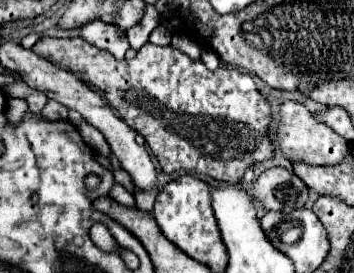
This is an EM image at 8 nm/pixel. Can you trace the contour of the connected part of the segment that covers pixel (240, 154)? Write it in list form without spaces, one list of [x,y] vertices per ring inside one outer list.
[[[42,37],[34,47],[34,53],[52,61],[56,67],[68,69],[80,81],[90,87],[98,87],[108,105],[136,131],[140,133],[150,151],[156,155],[164,173],[186,171],[196,175],[214,177],[228,183],[238,183],[244,175],[244,169],[250,163],[264,161],[272,157],[272,145],[268,141],[268,123],[270,123],[270,105],[258,93],[256,83],[244,71],[220,67],[218,71],[208,71],[202,61],[194,65],[190,57],[174,47],[158,47],[146,43],[138,55],[130,61],[116,61],[110,51],[98,49],[82,39],[56,39]]]

